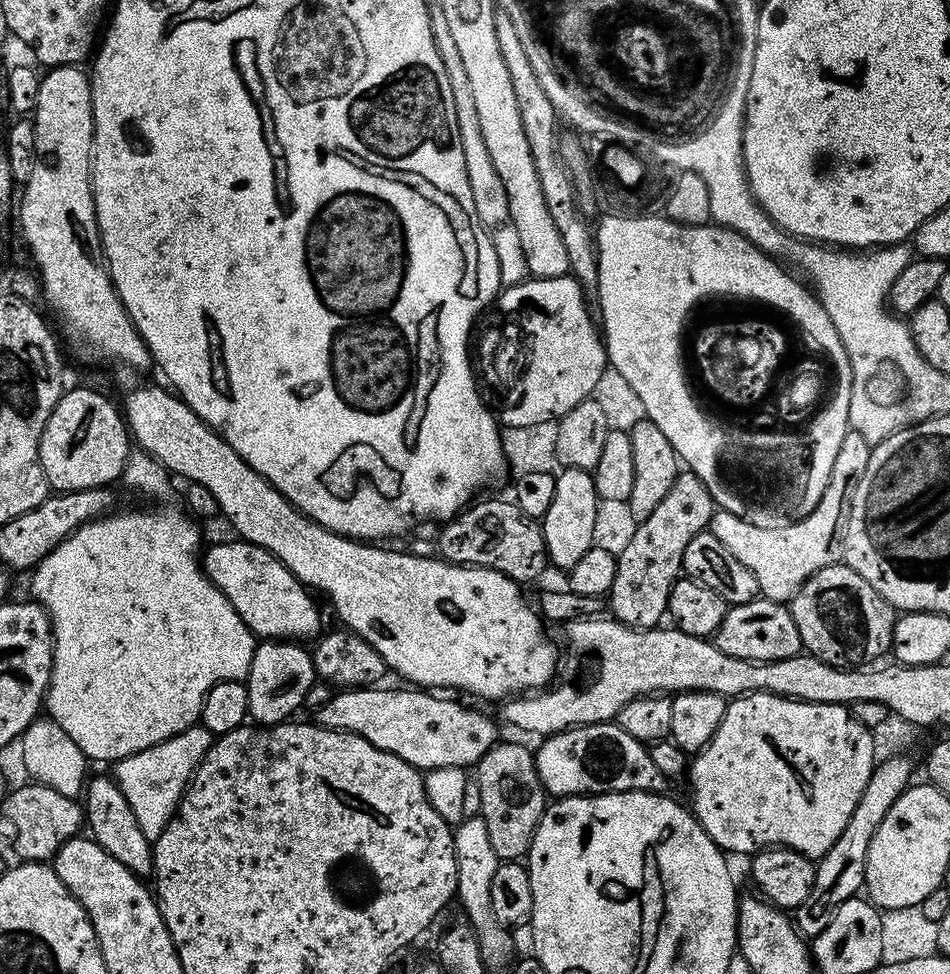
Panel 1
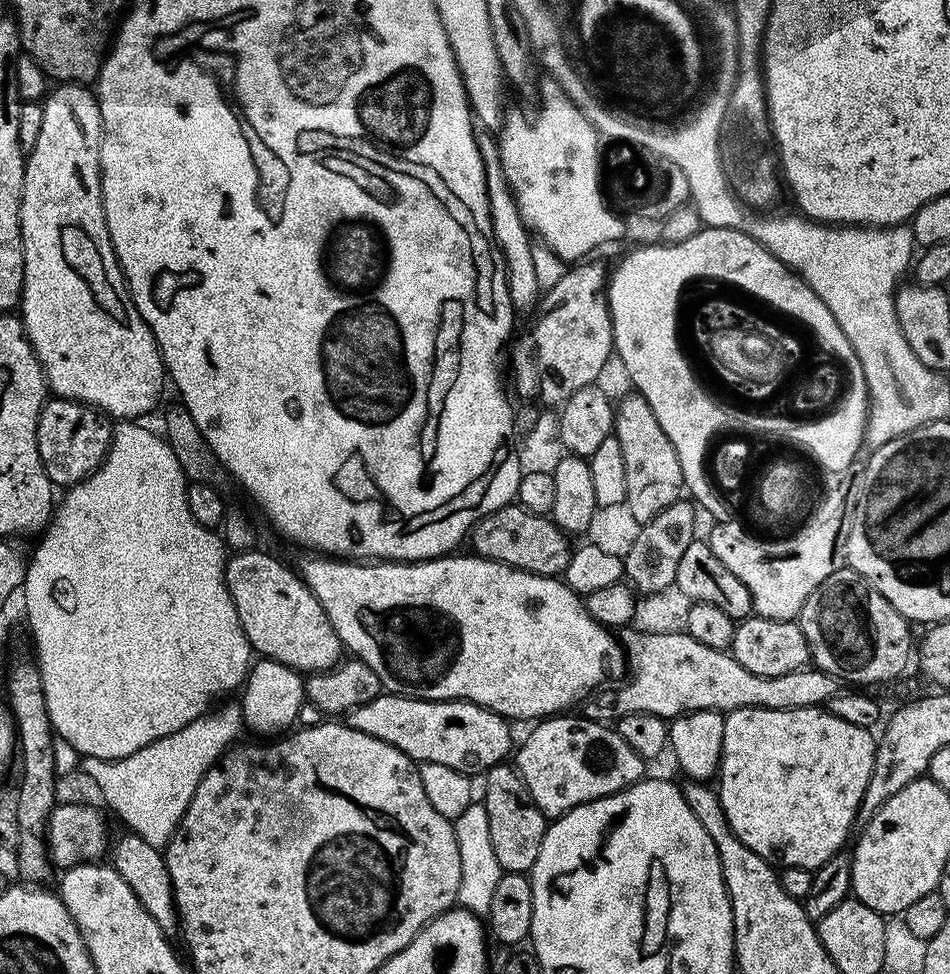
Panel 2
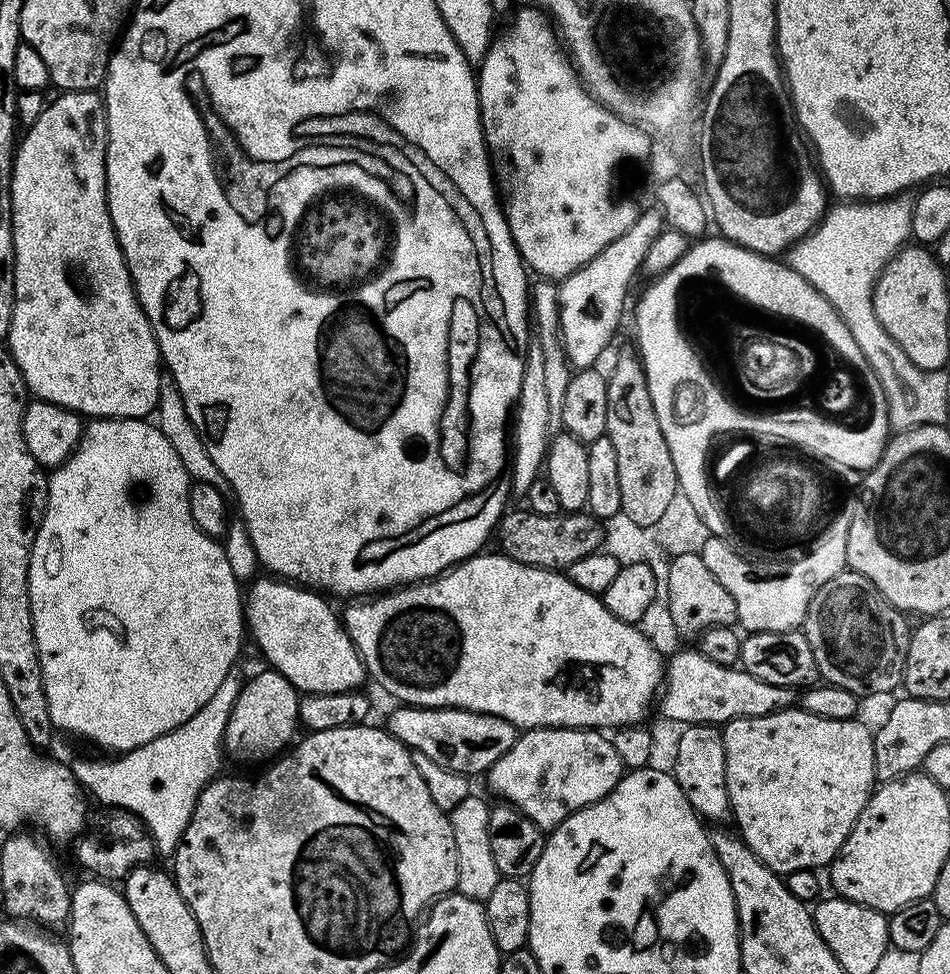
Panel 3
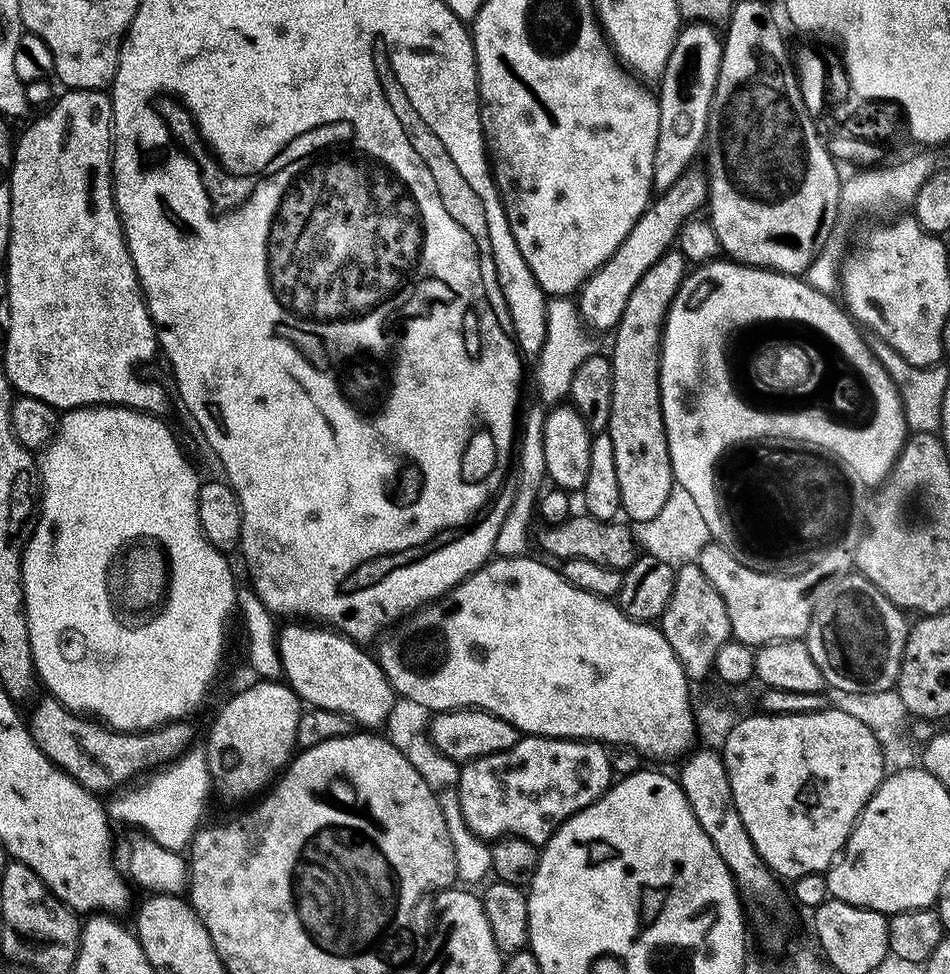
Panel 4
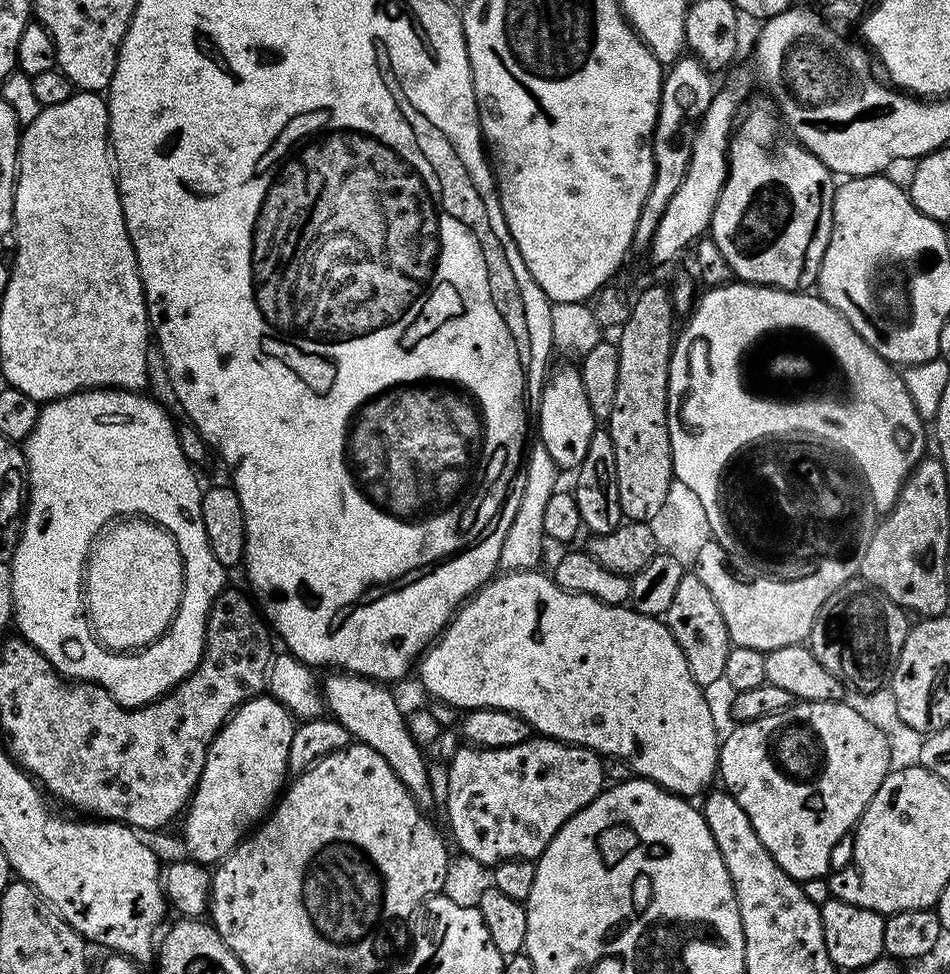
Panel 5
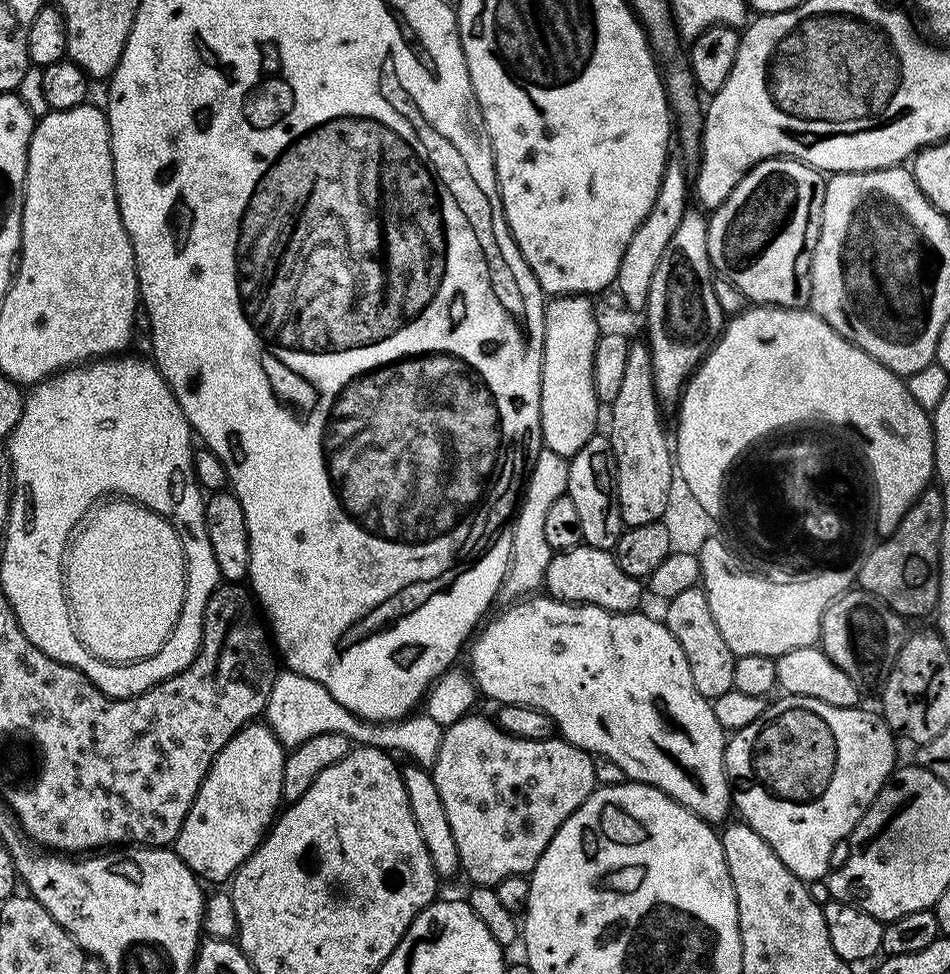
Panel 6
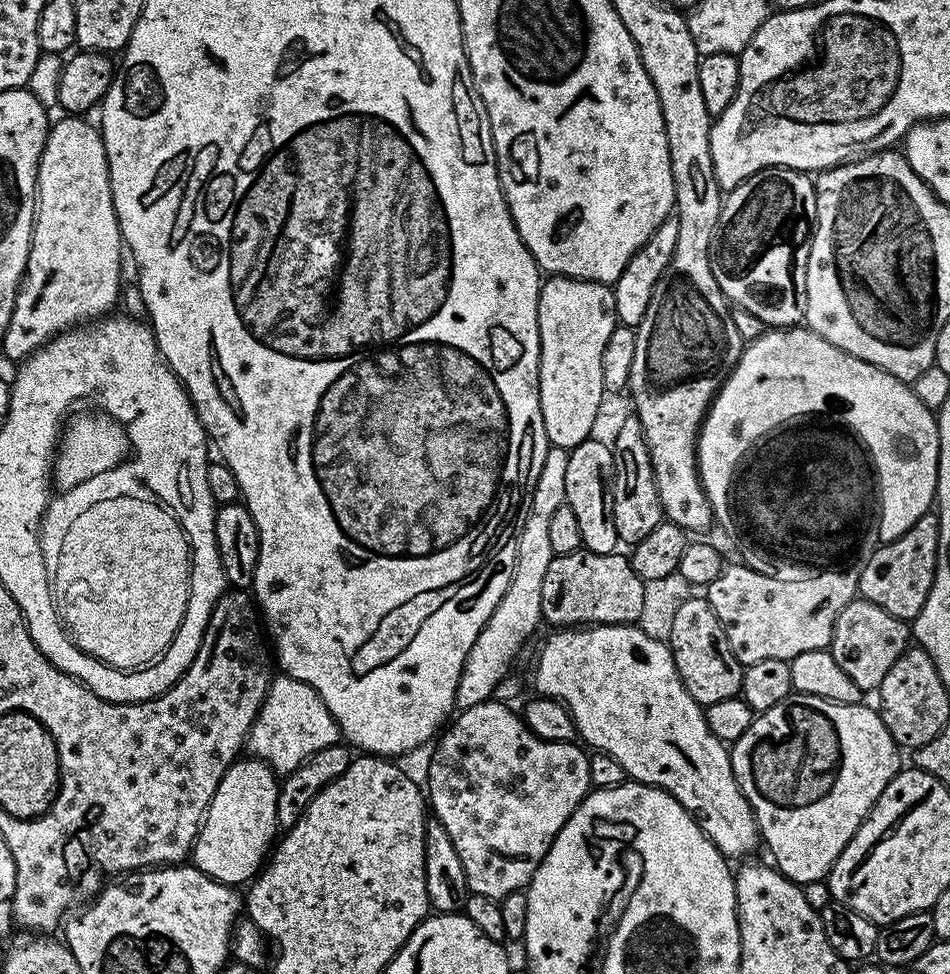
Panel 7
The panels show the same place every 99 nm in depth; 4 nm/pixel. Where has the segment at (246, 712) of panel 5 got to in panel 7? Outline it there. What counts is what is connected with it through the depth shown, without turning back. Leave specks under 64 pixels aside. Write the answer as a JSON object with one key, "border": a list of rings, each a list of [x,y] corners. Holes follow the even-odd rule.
{"border":[[[244,759],[233,760],[232,765],[225,770],[222,782],[218,782],[218,790],[214,790],[214,798],[210,798],[210,806],[204,812],[200,833],[196,836],[190,853],[191,863],[199,872],[206,874],[211,880],[217,880],[219,884],[229,886],[247,885],[259,873],[269,859],[270,849],[278,836],[276,815],[280,785],[277,773],[263,760]]]}

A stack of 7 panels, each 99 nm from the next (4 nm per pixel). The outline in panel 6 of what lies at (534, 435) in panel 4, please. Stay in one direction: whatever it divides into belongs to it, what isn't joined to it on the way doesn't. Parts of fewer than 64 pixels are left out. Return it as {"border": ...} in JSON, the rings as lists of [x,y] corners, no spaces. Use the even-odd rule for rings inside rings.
{"border":[[[541,447],[538,458],[534,462],[534,470],[528,476],[528,484],[524,487],[524,500],[520,503],[520,512],[514,522],[514,542],[512,543],[512,557],[508,563],[508,573],[504,584],[500,588],[500,596],[508,602],[515,602],[527,598],[537,591],[544,583],[544,575],[553,558],[550,542],[546,542],[545,519],[549,507],[557,498],[562,498],[568,491],[568,460],[554,454],[554,450]]]}

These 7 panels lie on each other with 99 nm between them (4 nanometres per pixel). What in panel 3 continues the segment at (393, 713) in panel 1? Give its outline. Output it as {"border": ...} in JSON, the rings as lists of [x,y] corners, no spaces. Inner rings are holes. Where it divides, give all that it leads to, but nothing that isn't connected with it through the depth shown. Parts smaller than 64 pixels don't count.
{"border":[[[415,706],[397,707],[397,712],[386,723],[387,731],[396,739],[407,744],[411,750],[422,750],[438,762],[438,766],[446,766],[450,770],[462,773],[463,776],[476,778],[476,775],[487,773],[488,769],[514,746],[518,730],[510,722],[506,722],[497,716],[487,716],[484,712],[469,712],[466,708],[417,708]]]}

